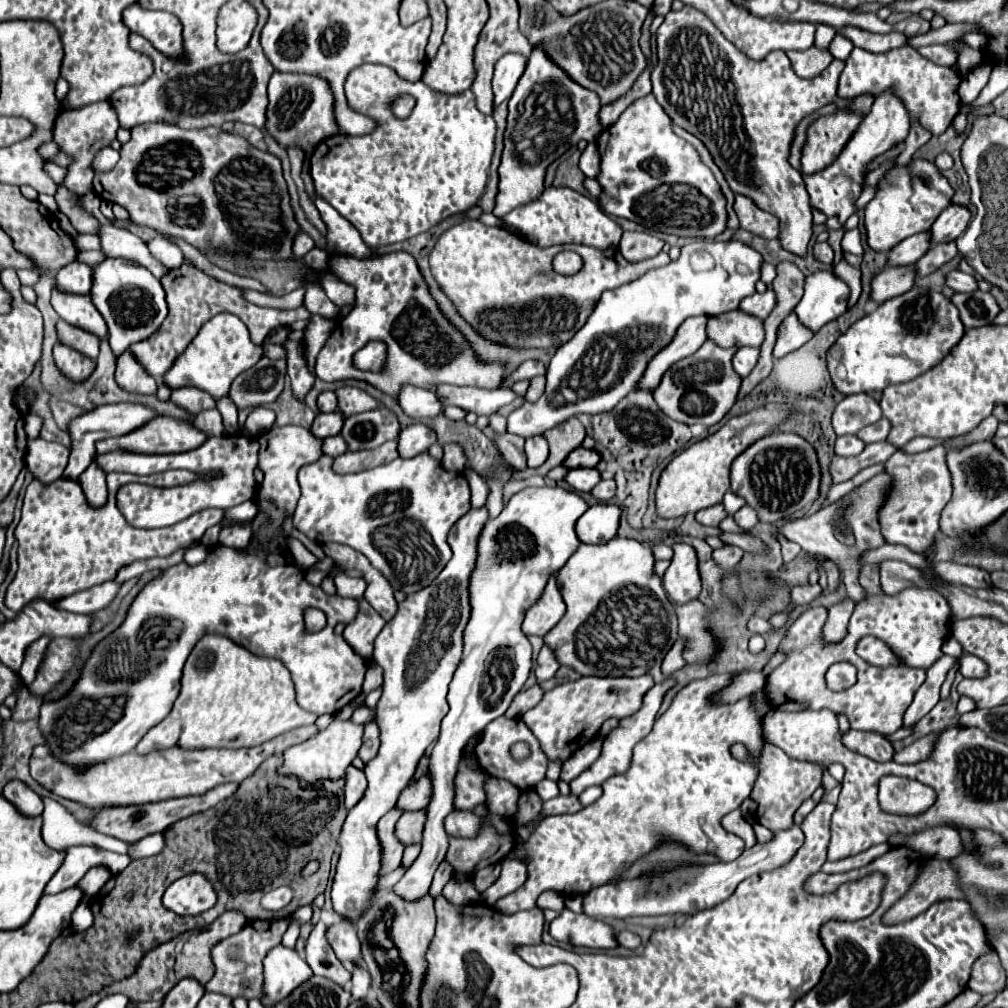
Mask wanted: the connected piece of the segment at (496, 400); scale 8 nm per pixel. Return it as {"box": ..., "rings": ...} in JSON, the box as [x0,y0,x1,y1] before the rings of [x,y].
{"box":[437,386,517,416],"rings":[[[439,386],[437,398],[443,406],[459,406],[463,410],[471,410],[477,416],[491,416],[501,406],[511,404],[517,396],[509,388],[497,390],[477,390],[477,388],[457,388],[457,386]]]}

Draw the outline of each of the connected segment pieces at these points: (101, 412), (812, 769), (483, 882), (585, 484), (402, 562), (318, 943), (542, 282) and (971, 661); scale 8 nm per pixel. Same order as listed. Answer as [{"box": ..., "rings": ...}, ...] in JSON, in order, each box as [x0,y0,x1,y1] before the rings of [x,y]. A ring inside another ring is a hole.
[{"box":[65,404,157,480],"rings":[[[105,404],[105,406],[97,406],[95,410],[89,410],[77,418],[73,418],[67,424],[67,434],[71,438],[71,456],[69,456],[69,464],[65,468],[65,478],[69,480],[77,480],[79,474],[87,468],[87,464],[91,464],[93,456],[95,456],[95,442],[109,438],[109,436],[123,436],[139,426],[143,426],[145,422],[149,422],[151,418],[155,418],[157,414],[141,404]]]},{"box":[743,742,823,832],"rings":[[[763,742],[759,756],[751,756],[747,750],[743,752],[743,760],[755,762],[759,774],[753,786],[753,800],[759,804],[757,806],[757,822],[763,824],[765,828],[769,828],[771,832],[779,832],[785,830],[793,824],[793,814],[795,810],[807,800],[811,798],[811,794],[821,786],[821,772],[823,766],[819,764],[811,764],[811,762],[799,762],[789,758],[779,746],[771,744],[771,742]]]},{"box":[473,864,501,892],"rings":[[[493,864],[493,866],[487,866],[483,870],[479,870],[475,876],[473,876],[473,884],[479,892],[483,892],[485,888],[489,888],[497,878],[499,878],[499,872],[501,872],[501,864]]]},{"box":[565,468,601,492],"rings":[[[575,468],[575,470],[569,470],[569,474],[565,476],[565,482],[577,492],[591,492],[591,488],[599,480],[601,478],[595,468]]]},{"box":[293,452,471,594],"rings":[[[427,452],[409,460],[395,458],[389,464],[345,476],[333,474],[331,464],[333,458],[321,456],[317,462],[301,468],[301,498],[293,514],[293,526],[317,544],[339,542],[365,554],[369,562],[389,580],[393,590],[413,594],[429,586],[451,560],[451,548],[447,544],[449,528],[465,514],[465,510],[471,508],[469,484],[465,476],[459,472],[447,472],[441,462],[433,460]]]},{"box":[305,922,351,986],"rings":[[[319,922],[309,938],[307,938],[307,944],[305,944],[305,960],[307,964],[311,966],[313,974],[319,974],[319,976],[325,976],[333,982],[337,982],[339,986],[345,986],[351,978],[351,972],[343,968],[343,964],[335,958],[335,952],[331,950],[329,942],[325,940],[325,924]]]},{"box":[429,220,671,348],"rings":[[[467,220],[449,228],[441,234],[429,256],[433,276],[463,318],[467,318],[489,340],[525,348],[549,348],[569,342],[587,322],[603,290],[619,288],[621,284],[641,278],[647,270],[669,262],[671,260],[665,252],[659,252],[655,258],[629,264],[617,248],[597,250],[581,244],[539,248],[515,234],[509,234],[505,228],[491,228],[479,220]],[[563,250],[573,250],[583,258],[581,272],[573,276],[553,272],[551,260]]]},{"box":[959,654,985,678],"rings":[[[963,654],[959,658],[959,672],[965,676],[965,678],[979,678],[979,676],[985,676],[985,664],[977,658],[977,656],[971,656],[971,654]]]}]

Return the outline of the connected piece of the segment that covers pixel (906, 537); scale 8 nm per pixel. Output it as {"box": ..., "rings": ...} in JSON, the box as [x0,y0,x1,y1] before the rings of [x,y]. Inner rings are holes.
{"box":[877,446,951,552],"rings":[[[933,446],[917,454],[897,450],[885,462],[885,474],[889,474],[893,482],[885,494],[883,506],[877,512],[877,520],[881,526],[881,536],[887,542],[903,544],[913,552],[923,552],[935,540],[941,510],[951,498],[951,476],[945,464],[945,452],[945,446]]]}

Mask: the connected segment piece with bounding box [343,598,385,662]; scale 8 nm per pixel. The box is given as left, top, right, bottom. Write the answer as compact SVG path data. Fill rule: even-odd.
M361 598L359 614L351 624L347 624L343 638L355 650L355 654L359 654L369 662L373 656L373 640L377 638L383 626L385 626L385 620Z

